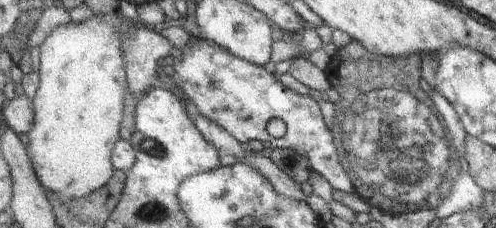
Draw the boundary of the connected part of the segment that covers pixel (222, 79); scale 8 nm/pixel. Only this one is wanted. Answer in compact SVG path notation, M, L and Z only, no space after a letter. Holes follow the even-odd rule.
M198 37L193 46L188 46L184 49L184 57L175 65L176 73L172 76L178 87L181 87L184 92L189 95L191 100L199 105L202 113L205 113L211 120L223 125L238 141L248 146L250 141L261 140L264 143L272 143L275 148L284 148L289 150L299 151L303 156L310 160L311 168L322 176L324 176L335 190L342 190L348 193L357 192L354 185L352 174L344 166L344 161L341 159L340 145L336 143L334 131L328 129L324 113L322 113L321 102L316 101L308 95L302 95L292 89L284 86L280 82L278 75L270 73L258 64L251 61L239 58L234 55L229 49L222 47L216 42L204 40ZM278 117L288 125L288 132L283 138L276 138L270 135L268 125L270 121Z

